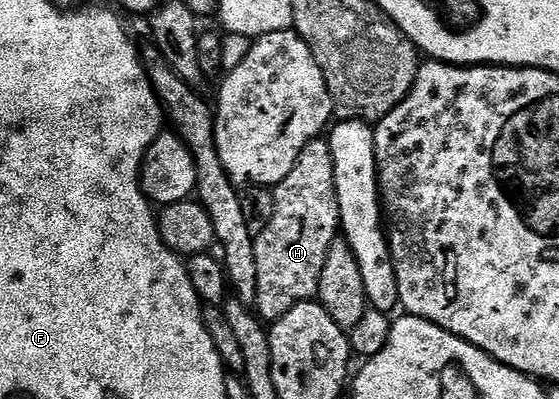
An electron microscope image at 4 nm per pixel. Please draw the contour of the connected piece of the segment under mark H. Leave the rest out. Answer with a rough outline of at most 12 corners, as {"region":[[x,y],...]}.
{"region":[[314,138],[255,235],[264,323],[318,295],[340,233],[333,152]]}

